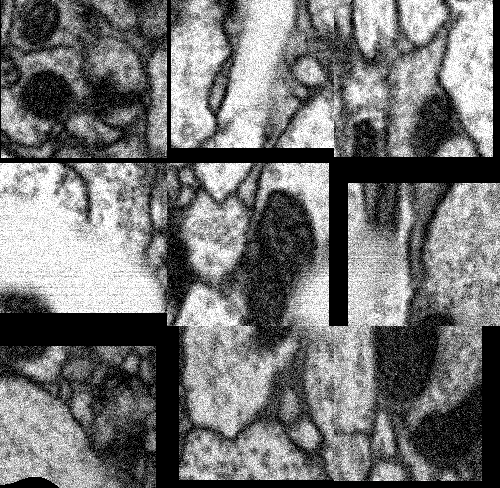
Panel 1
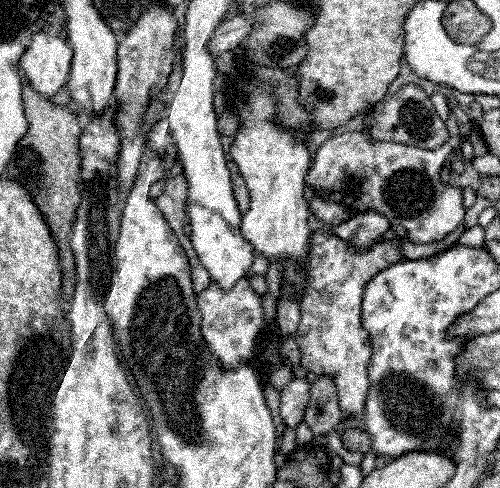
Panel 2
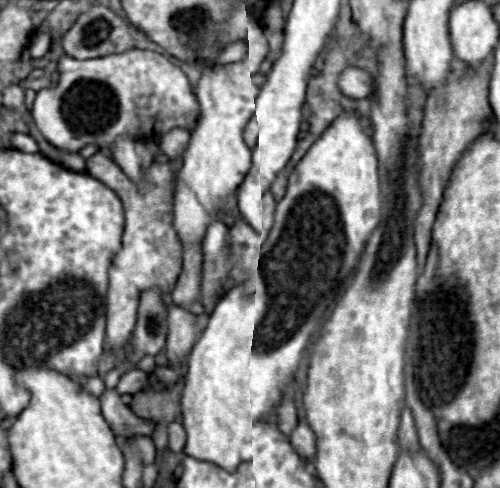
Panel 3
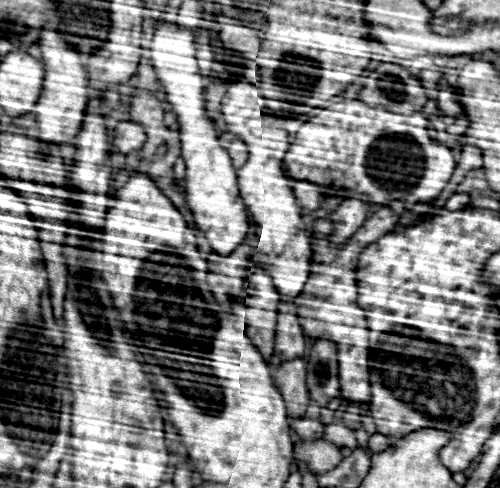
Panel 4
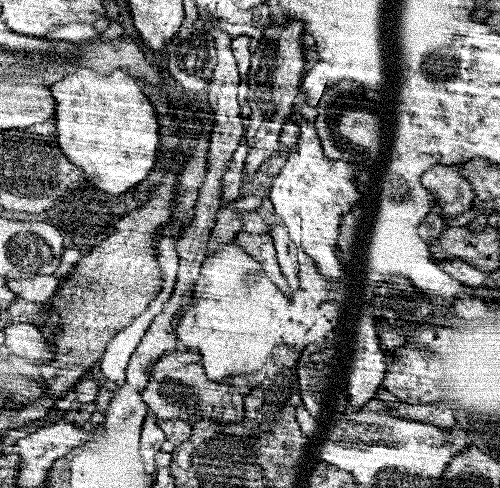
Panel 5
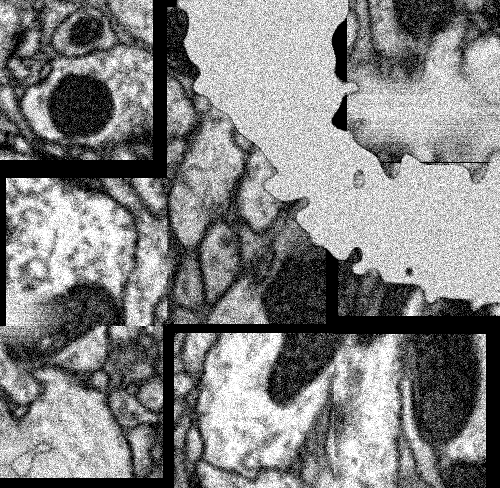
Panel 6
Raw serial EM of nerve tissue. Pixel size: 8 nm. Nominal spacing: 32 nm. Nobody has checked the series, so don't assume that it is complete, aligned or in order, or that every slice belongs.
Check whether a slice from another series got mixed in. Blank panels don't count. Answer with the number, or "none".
5

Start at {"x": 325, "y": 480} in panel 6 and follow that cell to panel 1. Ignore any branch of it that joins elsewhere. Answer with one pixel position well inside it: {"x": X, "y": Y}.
{"x": 305, "y": 433}

